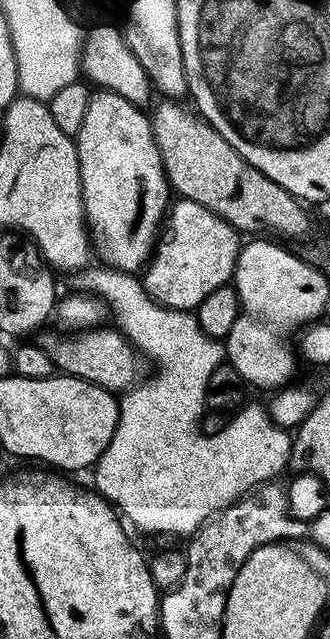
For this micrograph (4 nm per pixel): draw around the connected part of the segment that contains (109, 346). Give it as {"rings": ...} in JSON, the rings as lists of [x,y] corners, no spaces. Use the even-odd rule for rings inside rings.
{"rings":[[[93,327],[79,331],[59,331],[60,333],[41,332],[38,344],[41,349],[46,351],[53,366],[61,374],[89,381],[91,385],[100,385],[104,389],[127,391],[141,380],[141,354],[136,346],[120,332],[119,328],[104,328]]]}

